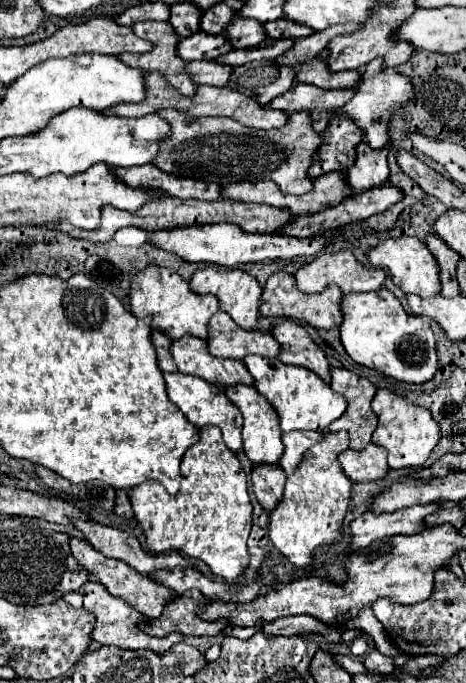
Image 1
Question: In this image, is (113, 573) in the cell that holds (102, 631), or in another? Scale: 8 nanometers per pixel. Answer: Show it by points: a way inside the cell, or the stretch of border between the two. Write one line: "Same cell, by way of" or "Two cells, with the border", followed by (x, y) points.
Two cells, with the border (91, 579), (102, 583), (111, 595), (125, 600), (146, 618)

